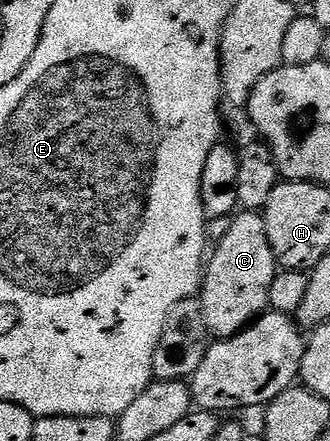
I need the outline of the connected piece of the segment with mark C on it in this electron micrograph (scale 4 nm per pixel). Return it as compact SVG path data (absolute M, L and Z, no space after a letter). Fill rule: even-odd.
M240 211L230 225L230 233L215 244L207 260L198 298L206 317L209 336L232 339L257 317L269 310L270 285L278 274L278 264L266 237L263 214Z

